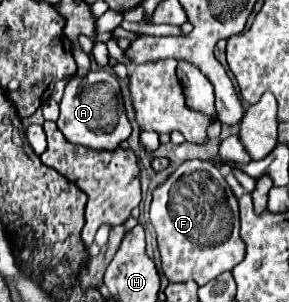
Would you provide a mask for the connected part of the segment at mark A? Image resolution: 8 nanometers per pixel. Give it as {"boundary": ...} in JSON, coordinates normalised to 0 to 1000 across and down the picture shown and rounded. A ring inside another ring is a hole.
{"boundary":[[[315,232],[294,252],[246,252],[225,278],[197,424],[246,477],[308,483],[329,497],[391,497],[453,444],[453,411],[433,377],[426,318],[405,252],[370,232]]]}

